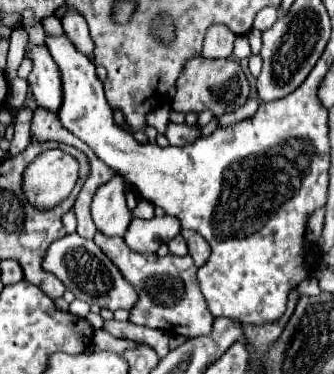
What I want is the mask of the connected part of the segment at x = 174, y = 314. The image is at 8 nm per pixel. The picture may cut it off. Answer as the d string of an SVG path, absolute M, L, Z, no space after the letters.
M101 231L95 233L93 241L115 263L115 267L139 295L137 303L129 311L131 323L183 337L199 337L211 331L213 317L211 313L207 313L207 305L203 305L203 295L199 293L199 281L195 275L195 263L191 261L191 255L157 257L155 253L135 253L127 247L123 237L107 237Z

